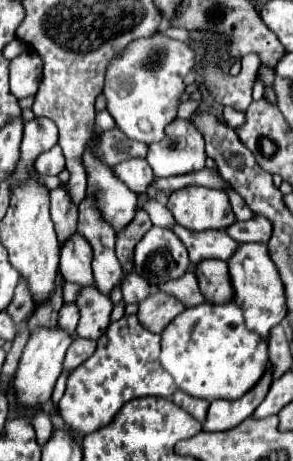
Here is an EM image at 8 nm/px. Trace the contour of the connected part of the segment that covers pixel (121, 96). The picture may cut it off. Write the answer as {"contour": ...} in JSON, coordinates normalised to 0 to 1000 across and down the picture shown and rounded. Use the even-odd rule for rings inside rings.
{"contour":[[[529,72],[502,85],[461,85],[433,98],[406,124],[379,128],[358,158],[365,241],[386,249],[399,275],[461,306],[529,310],[563,302],[563,275],[604,254],[611,215],[631,202],[631,163],[666,145],[672,111],[604,85],[556,72]]]}

